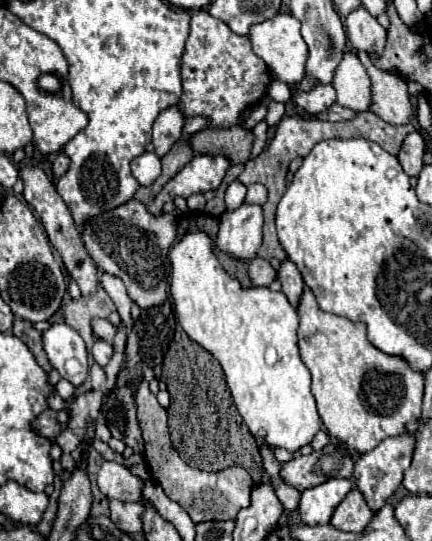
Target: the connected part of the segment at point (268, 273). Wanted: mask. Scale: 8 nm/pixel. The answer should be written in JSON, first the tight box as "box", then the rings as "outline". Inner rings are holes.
{"box":[248,258,276,286],"outline":[[[254,258],[248,264],[248,276],[250,276],[250,286],[270,286],[270,282],[274,282],[276,278],[276,272],[268,260]]]}

